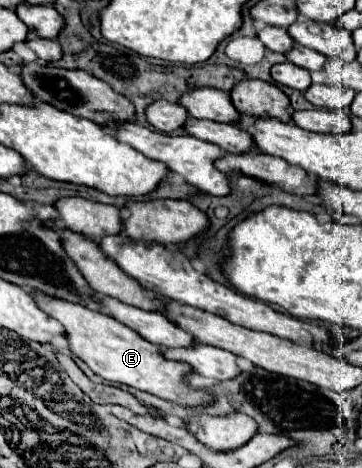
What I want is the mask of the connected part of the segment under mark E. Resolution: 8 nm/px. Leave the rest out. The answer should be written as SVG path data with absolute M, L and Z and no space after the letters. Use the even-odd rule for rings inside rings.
M33 293L33 299L45 313L55 317L65 327L65 337L69 351L83 359L93 373L99 377L131 385L141 391L149 391L161 399L185 405L185 407L199 407L211 401L211 397L203 391L187 389L183 385L183 377L191 373L191 367L187 363L169 361L161 355L161 349L149 341L145 341L141 335L137 335L133 329L125 327L123 323L99 313L85 309L83 305L73 305L71 301L57 301L57 297L45 297L43 293Z

